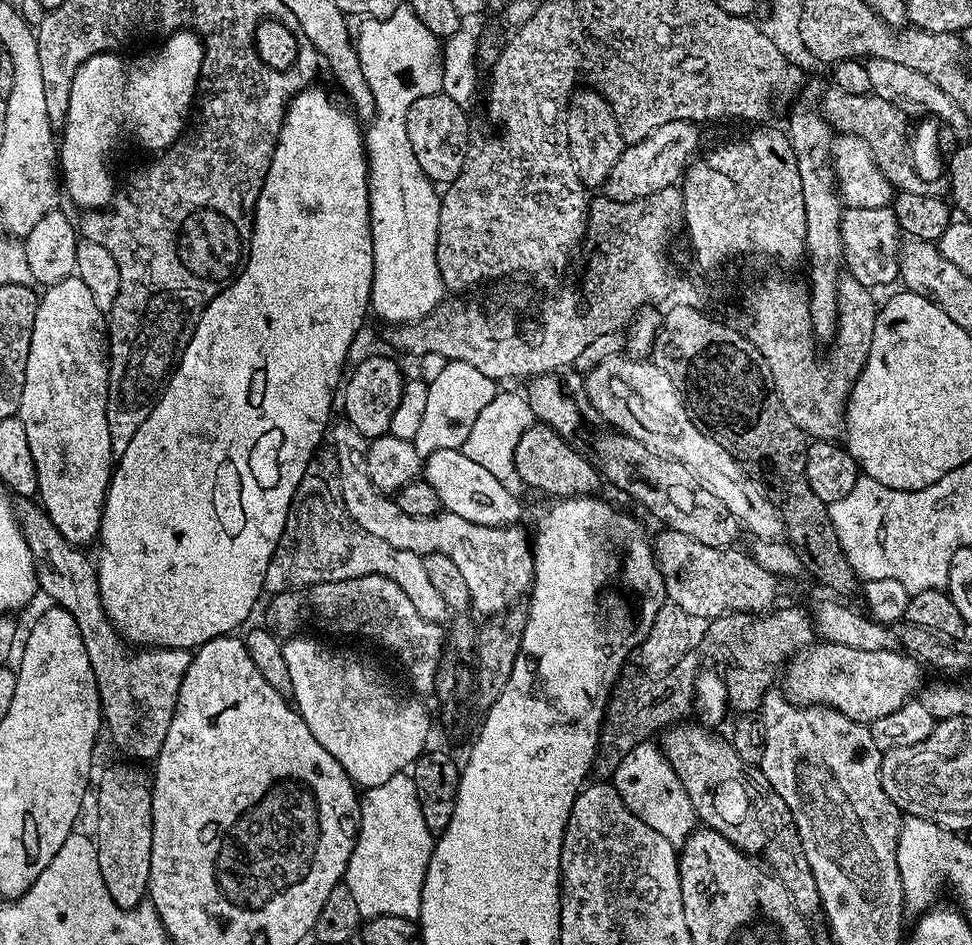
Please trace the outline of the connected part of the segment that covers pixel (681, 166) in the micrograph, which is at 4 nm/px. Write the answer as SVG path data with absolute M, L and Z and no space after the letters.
M691 120L666 122L666 126L658 126L658 130L654 130L654 134L642 142L627 145L610 170L608 181L602 186L608 199L614 202L634 202L663 188L673 187L697 155L695 152L700 144L700 132L696 128L699 127Z

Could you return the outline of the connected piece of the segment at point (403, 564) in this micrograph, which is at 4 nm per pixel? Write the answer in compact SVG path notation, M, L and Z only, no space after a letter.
M318 450L310 458L306 474L302 474L302 482L298 482L298 490L288 508L282 538L270 558L270 566L266 566L264 592L307 590L313 584L338 582L366 574L378 574L398 582L398 586L406 590L406 598L414 602L414 610L418 610L424 620L437 615L438 597L430 586L430 577L426 575L424 557L395 548L374 534L366 534L366 530L352 521L342 502L336 453Z

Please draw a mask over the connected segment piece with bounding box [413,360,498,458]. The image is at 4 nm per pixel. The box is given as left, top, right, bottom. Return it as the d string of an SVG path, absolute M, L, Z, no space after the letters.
M450 360L445 369L428 383L425 413L413 440L420 456L429 456L434 450L461 449L470 434L470 427L483 407L495 398L497 391L497 381L483 376L466 362Z

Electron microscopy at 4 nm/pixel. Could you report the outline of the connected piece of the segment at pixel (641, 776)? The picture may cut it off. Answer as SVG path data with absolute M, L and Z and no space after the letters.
M645 742L634 746L634 750L630 750L626 758L622 758L614 783L628 809L638 818L642 818L642 822L646 822L650 830L658 830L658 834L662 834L666 842L683 846L686 838L697 827L694 806L690 806L690 798L682 782L678 782L670 762L655 743Z

